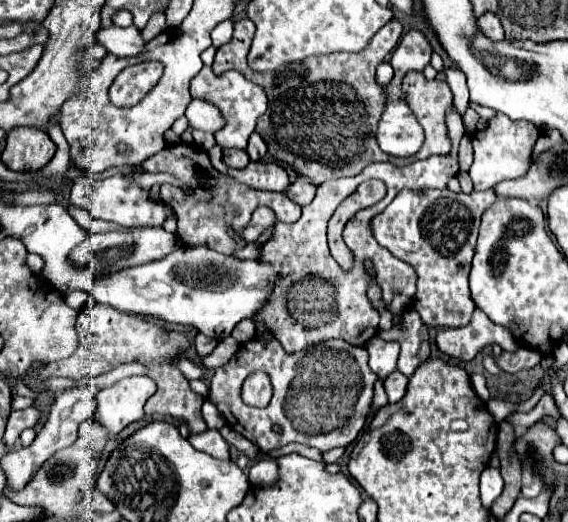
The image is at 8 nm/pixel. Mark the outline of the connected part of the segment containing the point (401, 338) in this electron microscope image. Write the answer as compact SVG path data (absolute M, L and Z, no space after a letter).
M413 305L407 307L407 311L403 311L399 327L393 326L389 331L378 331L377 336L385 341L397 341L401 345L397 369L407 377L411 377L415 369L431 357L429 331L419 319L419 313Z

